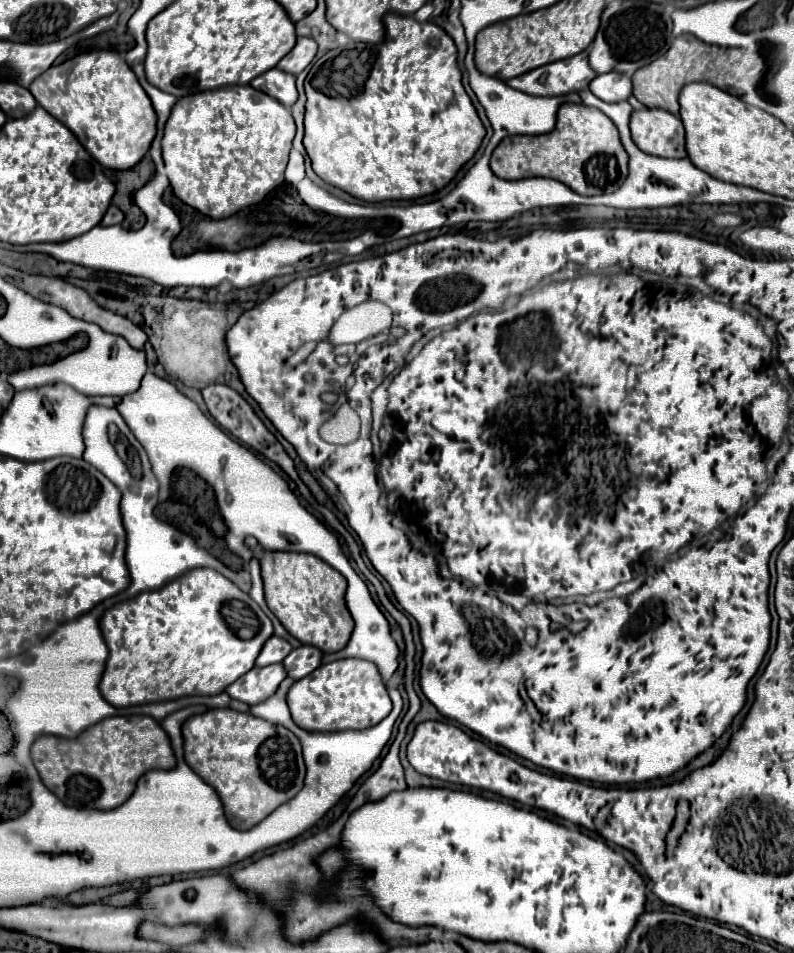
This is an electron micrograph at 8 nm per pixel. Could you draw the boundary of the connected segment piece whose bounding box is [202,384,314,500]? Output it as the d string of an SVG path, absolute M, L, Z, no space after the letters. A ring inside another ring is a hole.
M210 384L210 386L206 386L204 390L202 390L202 396L204 396L204 402L206 402L206 406L208 406L208 412L210 412L210 416L214 418L214 420L218 420L218 424L224 428L224 430L228 430L232 436L236 436L240 442L244 442L248 448L252 448L252 450L256 450L258 454L262 454L264 458L268 458L268 460L272 460L274 464L278 464L296 484L298 484L298 490L302 492L302 496L306 498L306 500L314 500L314 496L308 492L308 488L302 484L302 480L298 478L298 474L296 474L296 468L294 468L294 462L290 460L290 456L286 454L286 450L282 448L282 444L276 440L276 436L264 426L264 422L256 416L256 412L252 410L252 406L236 392L236 390L232 390L230 386L226 386L226 384Z

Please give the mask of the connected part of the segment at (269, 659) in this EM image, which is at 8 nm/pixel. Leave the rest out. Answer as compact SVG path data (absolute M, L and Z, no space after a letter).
M272 636L272 638L264 644L264 648L262 648L262 652L260 652L258 660L256 660L256 666L278 664L278 662L282 662L282 660L290 654L290 650L292 650L292 646L290 646L286 640L282 640L282 638L278 638L278 636Z

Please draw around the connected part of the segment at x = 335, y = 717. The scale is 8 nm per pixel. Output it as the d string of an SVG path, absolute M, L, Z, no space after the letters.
M346 658L324 664L318 672L298 680L288 692L288 706L292 720L308 732L338 732L338 730L366 730L382 722L390 710L392 700L372 662Z

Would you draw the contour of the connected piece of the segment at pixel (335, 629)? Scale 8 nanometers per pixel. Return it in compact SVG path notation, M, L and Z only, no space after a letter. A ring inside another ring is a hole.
M256 548L254 556L262 566L268 608L282 622L282 626L302 644L316 646L324 654L342 650L354 630L352 614L344 602L346 578L310 554L262 552L262 548Z

